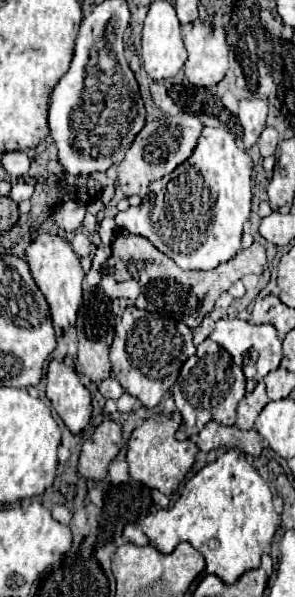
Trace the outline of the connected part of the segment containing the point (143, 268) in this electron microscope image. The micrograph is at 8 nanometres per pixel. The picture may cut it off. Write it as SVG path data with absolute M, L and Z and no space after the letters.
M119 229L115 235L115 241L111 243L111 257L107 259L107 271L115 277L115 281L123 283L129 279L137 279L141 287L141 295L137 297L137 307L159 313L163 317L171 317L175 321L185 323L187 327L195 329L203 321L205 315L211 313L215 307L215 301L223 291L229 289L229 285L243 275L255 273L259 275L265 267L265 249L259 243L253 243L249 249L243 249L237 253L237 257L221 263L219 267L211 271L185 271L175 265L171 257L157 251L145 237L131 235L125 229Z

